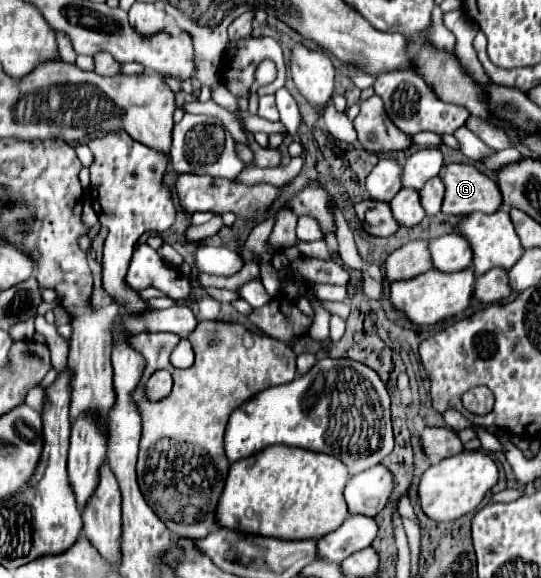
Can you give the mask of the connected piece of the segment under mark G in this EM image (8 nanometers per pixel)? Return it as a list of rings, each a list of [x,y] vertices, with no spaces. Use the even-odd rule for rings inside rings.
[[[447,164],[439,170],[445,184],[443,212],[451,216],[465,216],[471,212],[493,214],[501,204],[501,192],[495,180],[479,172],[473,164]]]

